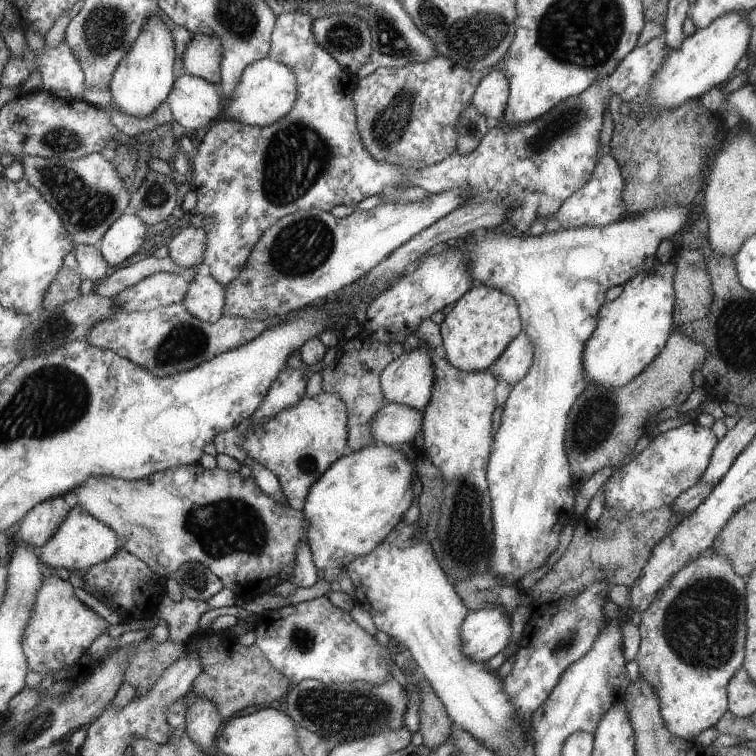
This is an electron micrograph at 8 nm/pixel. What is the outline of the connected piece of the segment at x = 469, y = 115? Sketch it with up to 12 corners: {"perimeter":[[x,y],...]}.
{"perimeter":[[471,102],[459,119],[456,154],[474,152],[488,134]]}

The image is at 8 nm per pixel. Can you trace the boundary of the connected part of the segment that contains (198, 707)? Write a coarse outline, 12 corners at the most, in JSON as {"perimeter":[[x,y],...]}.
{"perimeter":[[192,699],[185,731],[203,751],[224,720],[211,700]]}

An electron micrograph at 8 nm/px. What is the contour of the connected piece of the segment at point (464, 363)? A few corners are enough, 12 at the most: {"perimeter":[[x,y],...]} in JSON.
{"perimeter":[[486,285],[439,325],[446,360],[488,371],[524,330],[517,300]]}

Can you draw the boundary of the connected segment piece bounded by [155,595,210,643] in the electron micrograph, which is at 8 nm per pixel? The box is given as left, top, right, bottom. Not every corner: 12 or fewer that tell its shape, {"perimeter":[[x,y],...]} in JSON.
{"perimeter":[[162,596],[155,615],[164,620],[169,639],[191,640],[206,601]]}

